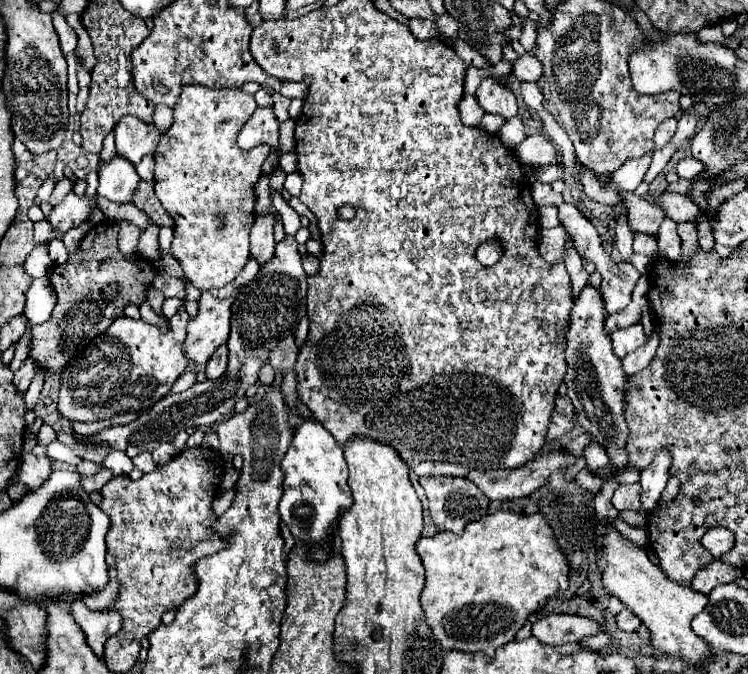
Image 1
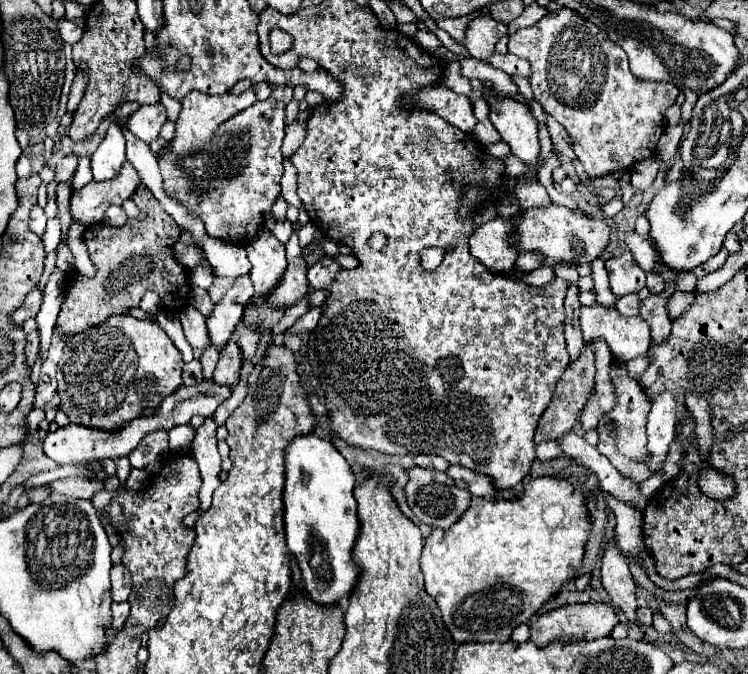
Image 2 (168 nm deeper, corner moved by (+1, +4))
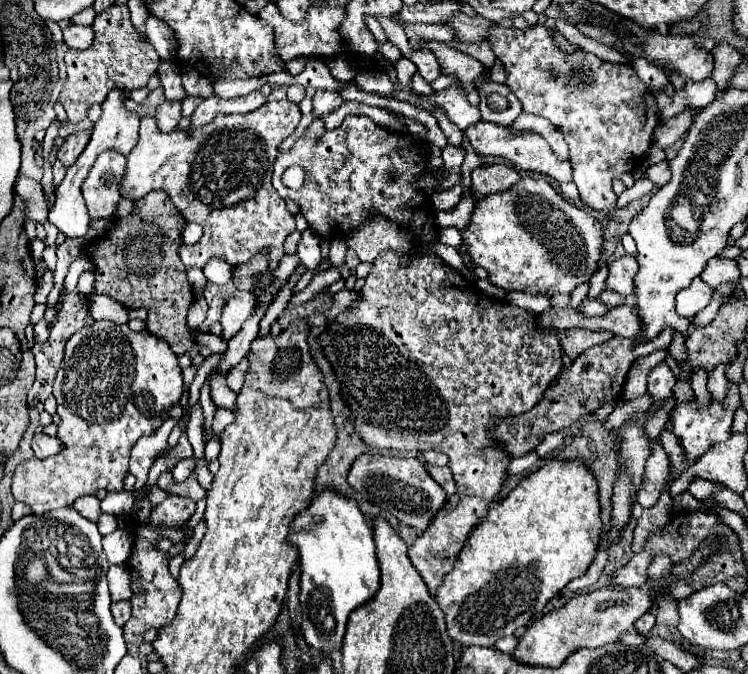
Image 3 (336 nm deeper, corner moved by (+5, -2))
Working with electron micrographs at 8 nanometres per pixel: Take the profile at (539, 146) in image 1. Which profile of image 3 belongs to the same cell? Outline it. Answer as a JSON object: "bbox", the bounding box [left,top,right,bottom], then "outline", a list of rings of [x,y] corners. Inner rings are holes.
{"bbox":[443,146,465,176],"outline":[[[445,146],[443,148],[443,162],[445,162],[445,172],[447,176],[457,176],[457,170],[461,170],[465,150],[455,148],[455,146]]]}

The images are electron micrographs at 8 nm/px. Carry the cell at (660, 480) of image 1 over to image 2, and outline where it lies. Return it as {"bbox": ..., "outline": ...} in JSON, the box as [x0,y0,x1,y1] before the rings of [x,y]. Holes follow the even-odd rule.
{"bbox":[645,392,675,474],"outline":[[[663,392],[659,400],[653,400],[647,422],[647,458],[645,464],[653,474],[661,474],[667,460],[669,444],[675,440],[675,398],[671,392]]]}

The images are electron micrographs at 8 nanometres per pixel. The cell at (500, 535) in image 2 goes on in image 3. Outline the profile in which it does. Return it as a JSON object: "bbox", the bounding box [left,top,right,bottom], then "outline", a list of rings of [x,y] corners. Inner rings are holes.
{"bbox":[435,460,601,646],"outline":[[[547,460],[545,466],[523,478],[507,498],[489,508],[489,514],[469,534],[453,572],[439,586],[435,600],[445,612],[449,636],[465,646],[493,646],[499,638],[519,632],[561,588],[585,574],[597,554],[599,536],[601,508],[597,478],[579,460]]]}

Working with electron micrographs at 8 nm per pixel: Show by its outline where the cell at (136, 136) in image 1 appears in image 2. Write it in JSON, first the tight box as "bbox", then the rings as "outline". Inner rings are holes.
{"bbox":[125,104,167,144],"outline":[[[155,104],[155,106],[141,106],[137,112],[133,112],[127,122],[125,128],[137,136],[139,140],[151,144],[153,140],[157,140],[159,130],[163,126],[163,122],[167,120],[165,116],[165,108],[163,104]]]}

